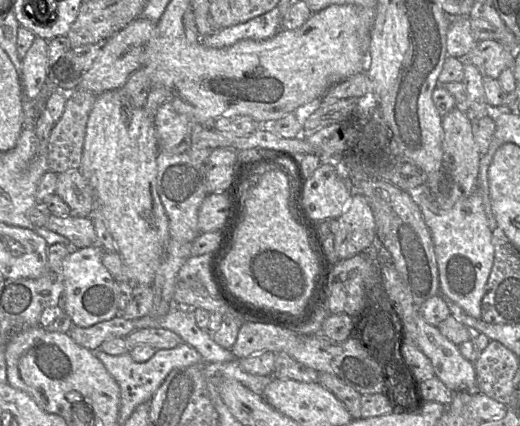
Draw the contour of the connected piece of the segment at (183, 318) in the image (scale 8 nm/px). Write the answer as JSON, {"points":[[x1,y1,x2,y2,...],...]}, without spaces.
{"points":[[173,304,169,311,161,317,144,316,135,320,136,329,164,328,178,334,182,341,196,349,206,363,229,362,235,359,231,349,217,344,212,335,201,329,195,321,195,307]]}

